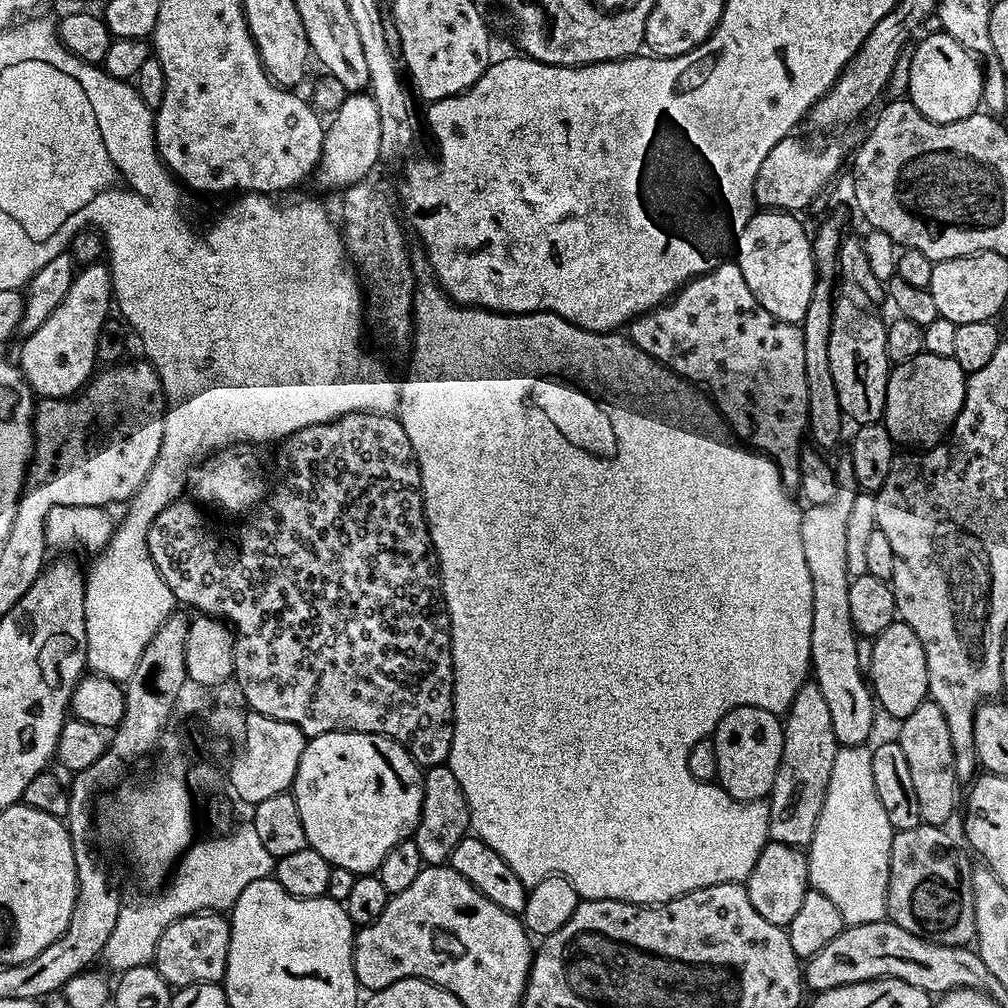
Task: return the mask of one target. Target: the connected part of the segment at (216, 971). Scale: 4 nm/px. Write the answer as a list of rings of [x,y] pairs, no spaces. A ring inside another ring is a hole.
[[[199,912],[166,926],[166,934],[162,934],[156,947],[154,967],[173,989],[187,984],[215,984],[223,981],[229,954],[229,917],[218,912]]]

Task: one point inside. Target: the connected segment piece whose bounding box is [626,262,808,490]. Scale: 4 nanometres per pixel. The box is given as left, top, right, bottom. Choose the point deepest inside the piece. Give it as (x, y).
(713, 333)

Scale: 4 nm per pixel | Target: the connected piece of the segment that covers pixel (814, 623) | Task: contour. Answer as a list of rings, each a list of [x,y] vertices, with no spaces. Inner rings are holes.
[[[848,458],[835,461],[836,493],[830,502],[813,504],[805,507],[800,513],[802,518],[802,550],[806,554],[806,567],[810,570],[810,590],[812,591],[812,617],[810,618],[810,654],[812,655],[811,675],[826,698],[826,707],[830,710],[830,722],[834,726],[837,745],[852,750],[857,746],[869,743],[868,735],[872,732],[872,723],[876,720],[878,705],[874,693],[866,679],[865,669],[858,662],[858,633],[850,618],[850,582],[846,566],[846,522],[853,509],[855,496],[858,493],[854,466]]]

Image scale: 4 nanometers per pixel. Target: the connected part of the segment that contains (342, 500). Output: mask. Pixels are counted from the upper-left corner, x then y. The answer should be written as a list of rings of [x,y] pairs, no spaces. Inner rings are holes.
[[[351,412],[345,416],[339,416],[337,420],[332,420],[329,424],[315,424],[314,426],[306,426],[302,430],[298,430],[293,436],[285,436],[279,441],[276,452],[276,485],[271,485],[270,491],[265,495],[262,503],[247,517],[248,520],[236,532],[236,540],[224,540],[216,548],[216,536],[212,532],[208,532],[208,528],[204,524],[200,524],[200,512],[195,508],[197,505],[191,499],[181,498],[173,504],[166,506],[154,522],[149,530],[149,550],[150,556],[153,558],[154,566],[157,567],[158,574],[162,576],[162,580],[170,586],[173,591],[174,598],[181,605],[189,604],[192,608],[197,608],[197,613],[213,616],[216,619],[224,619],[233,630],[234,662],[235,670],[233,679],[237,683],[240,692],[248,704],[246,705],[251,711],[260,713],[264,717],[277,718],[279,721],[290,722],[294,726],[298,726],[298,730],[302,730],[305,737],[311,738],[321,736],[327,732],[369,732],[370,734],[378,734],[379,736],[388,736],[392,740],[397,740],[401,746],[409,752],[416,763],[423,766],[427,771],[423,773],[424,778],[424,797],[422,798],[422,810],[420,811],[420,821],[414,833],[414,839],[418,846],[418,854],[422,854],[425,865],[440,866],[445,862],[451,861],[452,851],[454,846],[458,846],[458,842],[462,842],[464,836],[469,835],[470,821],[468,819],[468,803],[466,802],[466,794],[462,794],[462,786],[458,786],[458,778],[454,778],[452,771],[447,766],[440,768],[432,768],[435,764],[443,765],[447,761],[450,754],[450,746],[454,738],[454,702],[452,701],[452,627],[450,626],[450,618],[448,617],[448,607],[444,605],[444,597],[441,589],[438,587],[438,568],[436,550],[432,547],[432,539],[428,533],[428,520],[424,517],[424,493],[422,492],[422,478],[420,477],[420,467],[418,466],[418,458],[414,454],[414,446],[410,446],[410,438],[406,438],[406,430],[402,430],[399,419],[395,415],[389,414],[374,414],[373,412]]]

